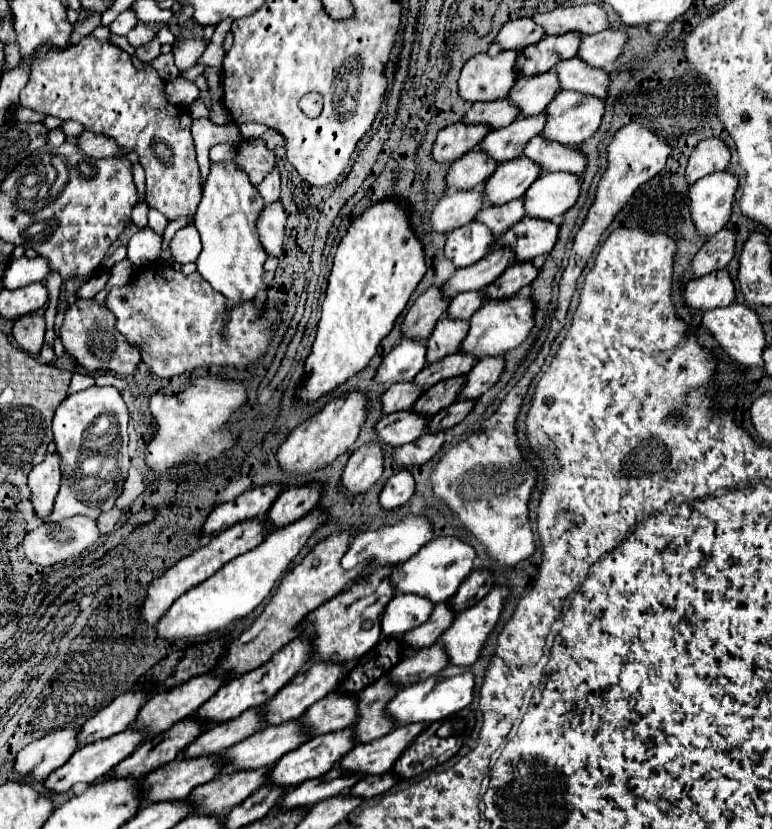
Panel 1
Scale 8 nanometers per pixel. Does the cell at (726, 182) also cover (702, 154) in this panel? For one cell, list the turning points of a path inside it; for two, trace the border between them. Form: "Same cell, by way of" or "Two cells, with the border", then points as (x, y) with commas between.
Two cells, with the border (690, 184), (696, 183), (699, 179), (702, 179), (707, 175), (712, 175), (713, 173), (726, 170)

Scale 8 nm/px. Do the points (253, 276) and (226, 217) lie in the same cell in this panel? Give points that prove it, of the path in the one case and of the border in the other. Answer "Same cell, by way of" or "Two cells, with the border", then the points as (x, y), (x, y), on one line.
Same cell, by way of (248, 241)

